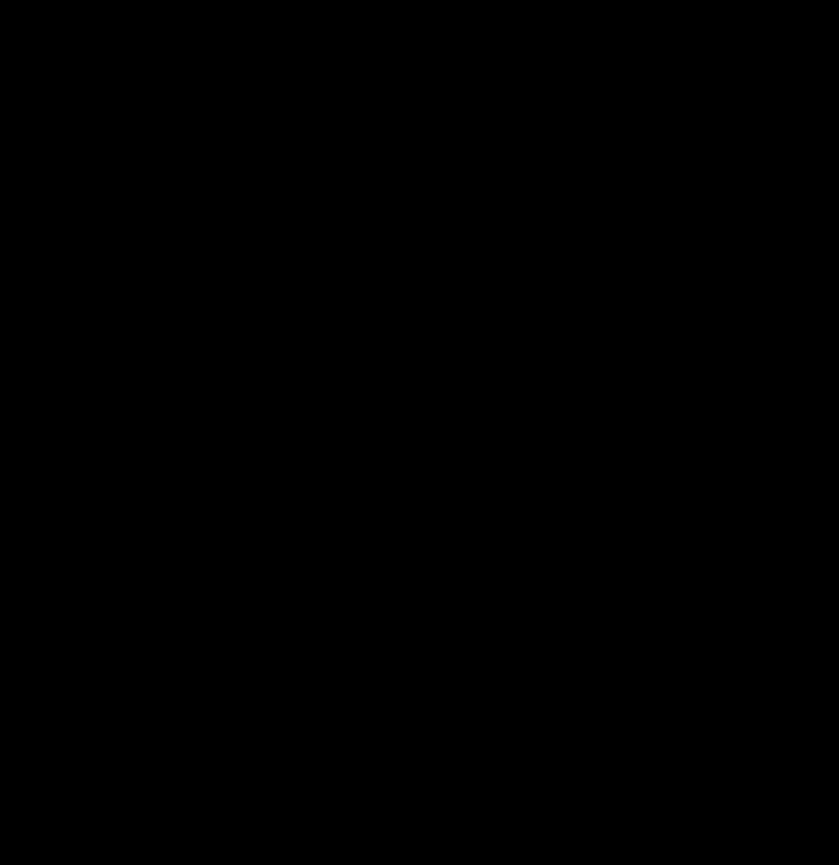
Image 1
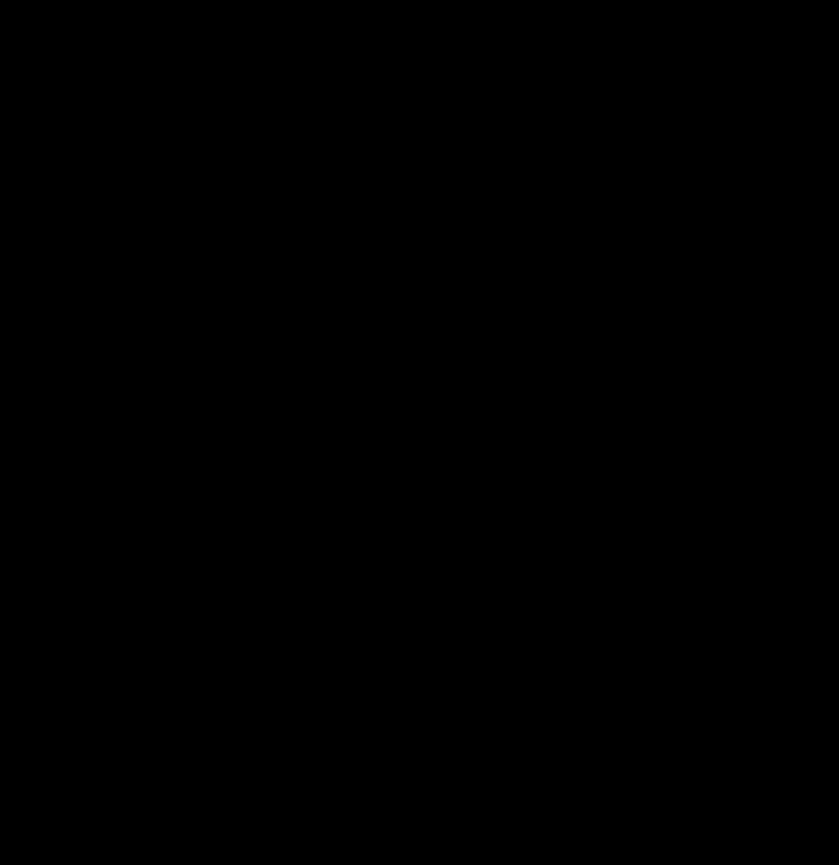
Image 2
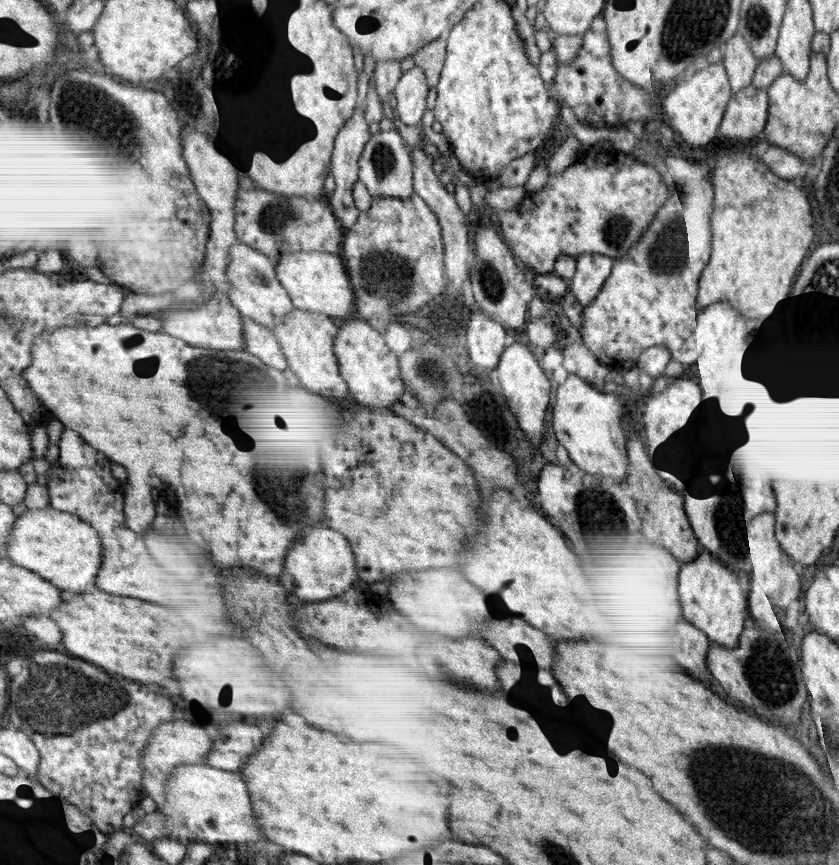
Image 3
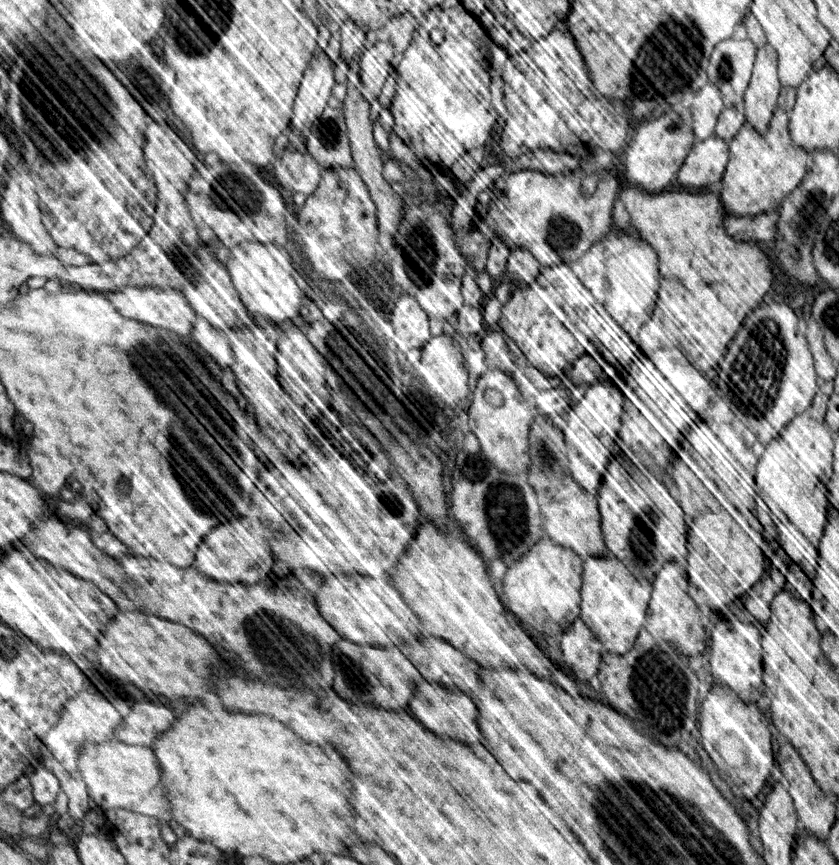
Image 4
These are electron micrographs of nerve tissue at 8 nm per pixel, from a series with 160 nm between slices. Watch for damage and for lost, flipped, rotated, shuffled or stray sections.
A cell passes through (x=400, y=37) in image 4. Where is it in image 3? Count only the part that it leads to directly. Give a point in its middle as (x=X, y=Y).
(x=431, y=58)

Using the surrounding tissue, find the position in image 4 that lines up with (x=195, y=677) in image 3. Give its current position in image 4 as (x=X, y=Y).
(x=84, y=639)

